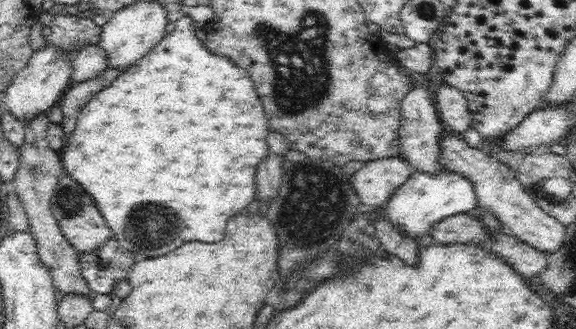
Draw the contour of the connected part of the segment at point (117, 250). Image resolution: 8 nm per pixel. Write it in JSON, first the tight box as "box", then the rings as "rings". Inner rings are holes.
{"box":[78,237,137,294],"rings":[[[111,237],[97,249],[81,252],[78,260],[82,276],[92,291],[111,294],[115,283],[128,279],[137,255],[123,249],[119,242]]]}

